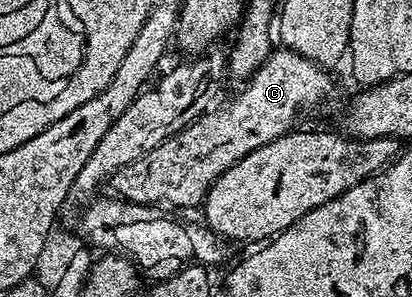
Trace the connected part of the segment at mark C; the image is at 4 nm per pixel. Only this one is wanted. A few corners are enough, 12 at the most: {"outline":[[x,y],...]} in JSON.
{"outline":[[270,52],[107,185],[135,205],[200,206],[239,159],[333,97],[328,68]]}

